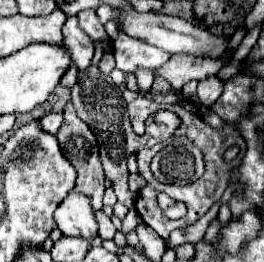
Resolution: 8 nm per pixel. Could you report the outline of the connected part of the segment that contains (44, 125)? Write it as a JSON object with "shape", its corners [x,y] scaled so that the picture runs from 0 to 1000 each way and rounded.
{"shape":[[[193,427],[148,458],[148,489],[178,511],[201,511],[201,519],[216,511],[223,481],[231,481],[231,435],[208,435],[208,427]]]}

